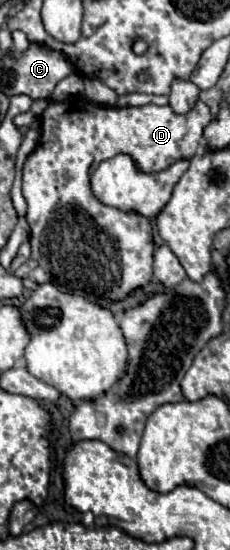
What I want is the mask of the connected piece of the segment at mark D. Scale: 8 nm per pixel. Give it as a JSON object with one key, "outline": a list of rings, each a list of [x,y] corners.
{"outline":[[[70,97],[65,102],[51,100],[41,114],[41,138],[23,166],[23,196],[27,200],[27,222],[31,226],[31,258],[17,268],[19,278],[29,278],[37,284],[51,282],[59,290],[81,290],[91,296],[119,300],[133,288],[143,286],[153,276],[153,236],[151,220],[137,212],[121,212],[105,206],[91,192],[91,174],[101,160],[115,154],[129,154],[135,158],[139,170],[157,172],[165,170],[179,158],[195,156],[203,128],[211,122],[209,106],[201,100],[187,114],[173,112],[171,106],[105,107],[91,104],[80,97]]]}

